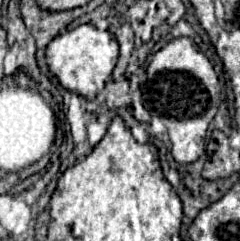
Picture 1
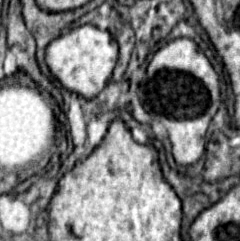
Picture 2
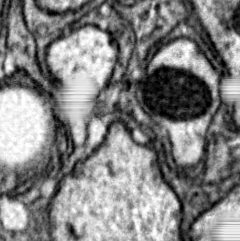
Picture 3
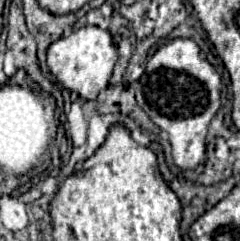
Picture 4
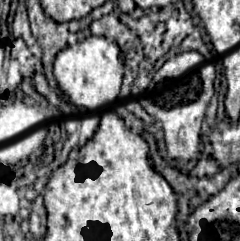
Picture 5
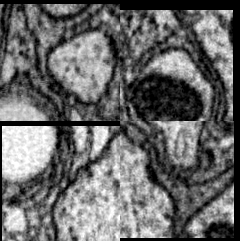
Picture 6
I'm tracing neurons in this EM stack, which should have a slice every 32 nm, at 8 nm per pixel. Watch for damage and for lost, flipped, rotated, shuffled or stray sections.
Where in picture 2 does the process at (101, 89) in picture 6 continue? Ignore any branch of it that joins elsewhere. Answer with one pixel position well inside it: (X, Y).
(83, 60)

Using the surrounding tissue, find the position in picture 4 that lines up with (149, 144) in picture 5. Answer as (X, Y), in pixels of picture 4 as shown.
(156, 157)

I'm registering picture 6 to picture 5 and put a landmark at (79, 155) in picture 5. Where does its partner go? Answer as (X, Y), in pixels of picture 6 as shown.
(87, 172)

